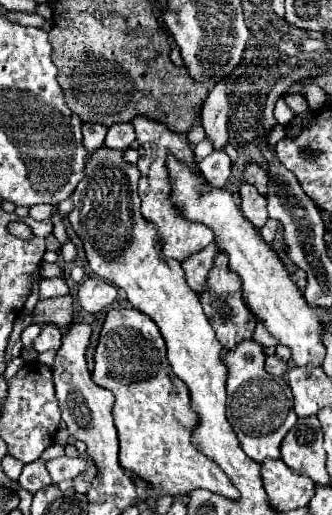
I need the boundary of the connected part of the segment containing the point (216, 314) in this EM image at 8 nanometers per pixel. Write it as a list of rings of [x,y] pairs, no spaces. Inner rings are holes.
[[[219,254],[215,258],[213,272],[207,278],[207,288],[199,298],[201,298],[201,304],[203,304],[203,312],[209,318],[211,326],[217,334],[217,340],[227,350],[233,350],[233,346],[237,346],[243,340],[253,340],[257,318],[253,318],[253,314],[249,314],[249,310],[245,310],[245,304],[243,304],[243,298],[241,298],[241,284],[237,282],[237,274],[233,274],[227,268],[225,254]]]

